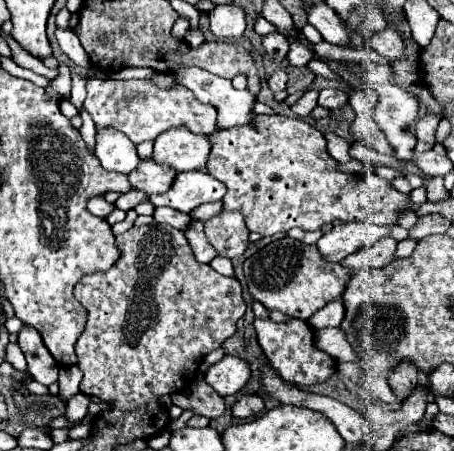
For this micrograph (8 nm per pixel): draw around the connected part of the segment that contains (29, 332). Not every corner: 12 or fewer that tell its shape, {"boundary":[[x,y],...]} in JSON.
{"boundary":[[24,327],[18,345],[30,375],[42,385],[58,379],[58,365],[40,333]]}

